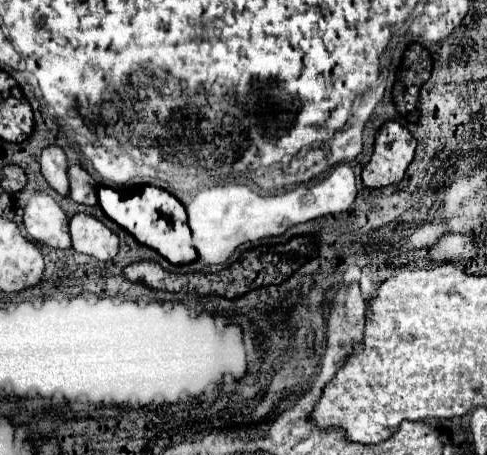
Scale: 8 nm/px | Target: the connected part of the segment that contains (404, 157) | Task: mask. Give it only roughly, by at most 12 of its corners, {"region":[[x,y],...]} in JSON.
{"region":[[387,120],[361,172],[367,188],[403,180],[415,138]]}

